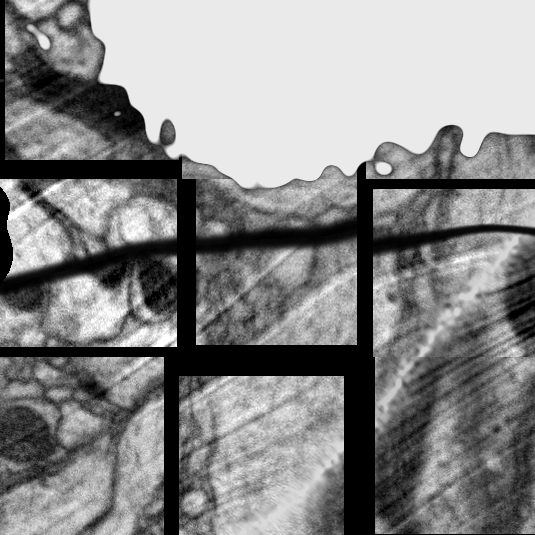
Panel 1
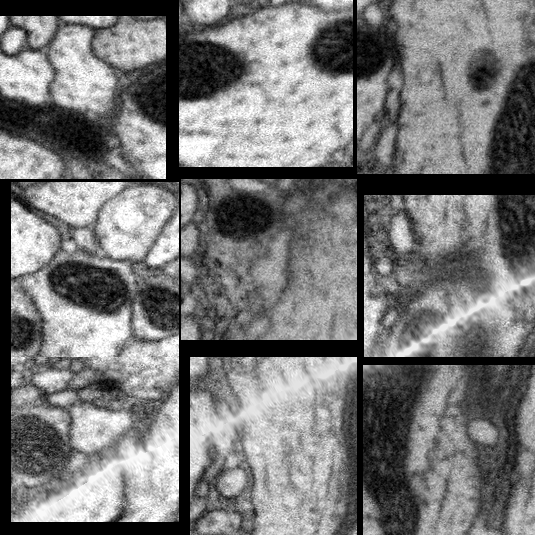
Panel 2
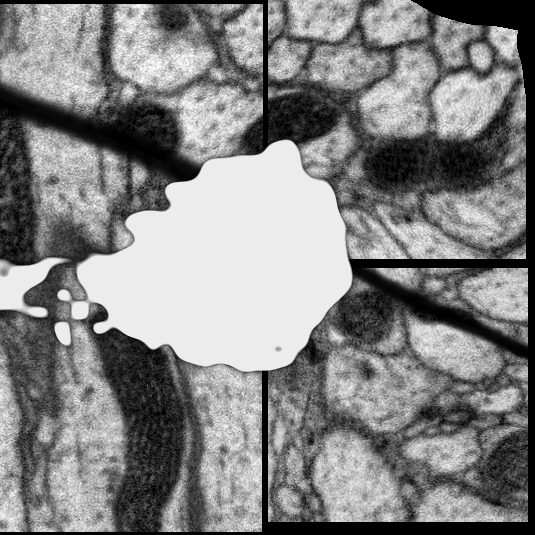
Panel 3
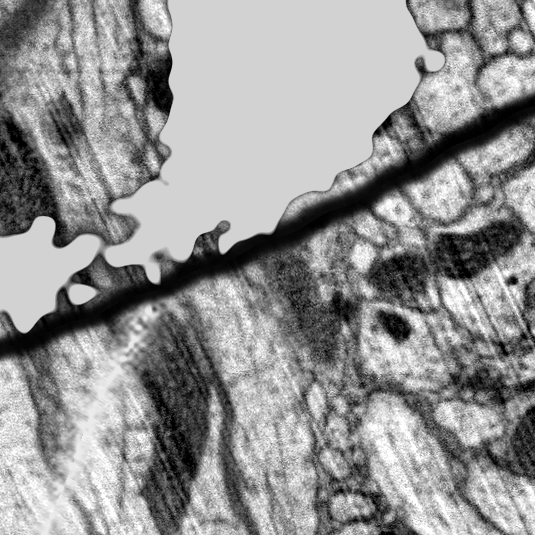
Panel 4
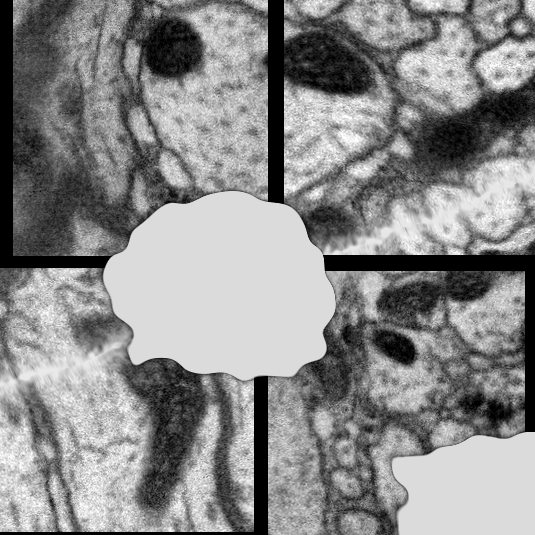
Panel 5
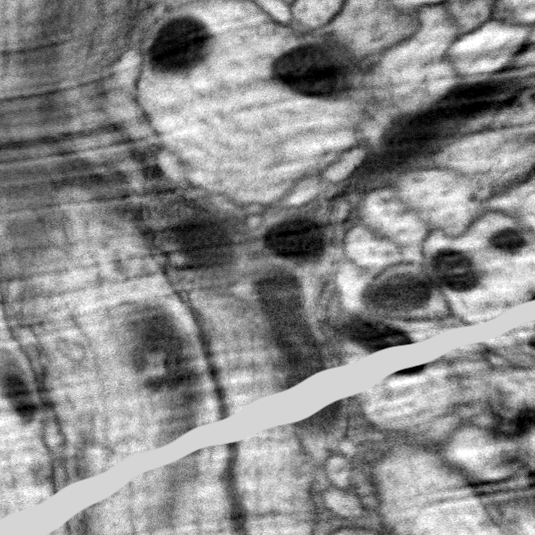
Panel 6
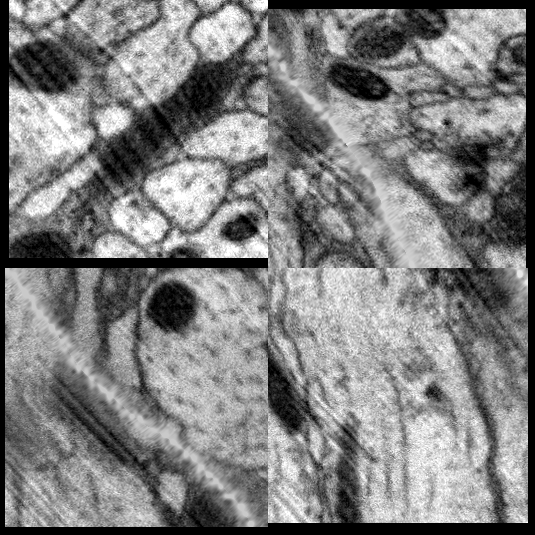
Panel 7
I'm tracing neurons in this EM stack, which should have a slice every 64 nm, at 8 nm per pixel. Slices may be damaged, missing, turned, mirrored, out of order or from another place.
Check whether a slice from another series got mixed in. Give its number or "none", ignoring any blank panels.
none

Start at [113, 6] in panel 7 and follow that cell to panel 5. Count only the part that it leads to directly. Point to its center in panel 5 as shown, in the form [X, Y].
[380, 18]

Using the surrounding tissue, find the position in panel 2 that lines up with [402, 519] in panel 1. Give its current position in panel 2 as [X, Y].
[394, 494]

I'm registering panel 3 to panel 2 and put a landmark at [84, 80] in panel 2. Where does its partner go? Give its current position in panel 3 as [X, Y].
[401, 99]

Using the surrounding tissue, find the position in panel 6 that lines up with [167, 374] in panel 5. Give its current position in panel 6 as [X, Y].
[170, 362]

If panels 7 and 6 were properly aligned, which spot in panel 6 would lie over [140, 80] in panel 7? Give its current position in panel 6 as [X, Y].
[395, 94]

